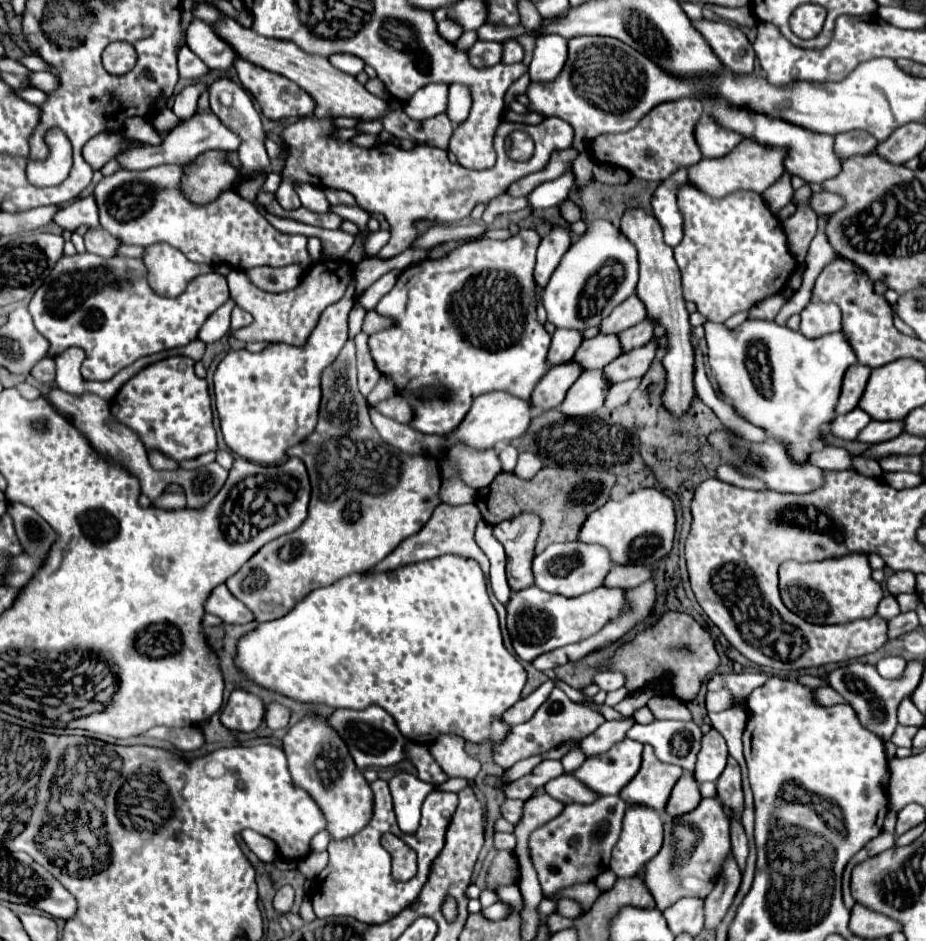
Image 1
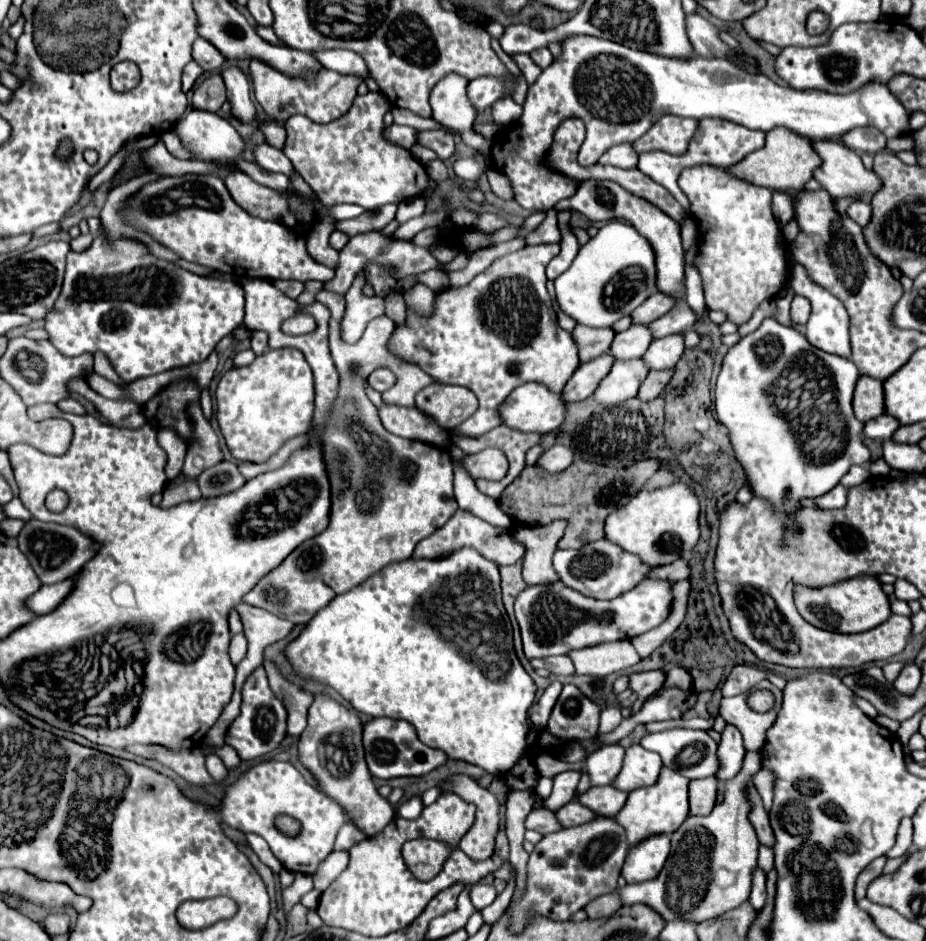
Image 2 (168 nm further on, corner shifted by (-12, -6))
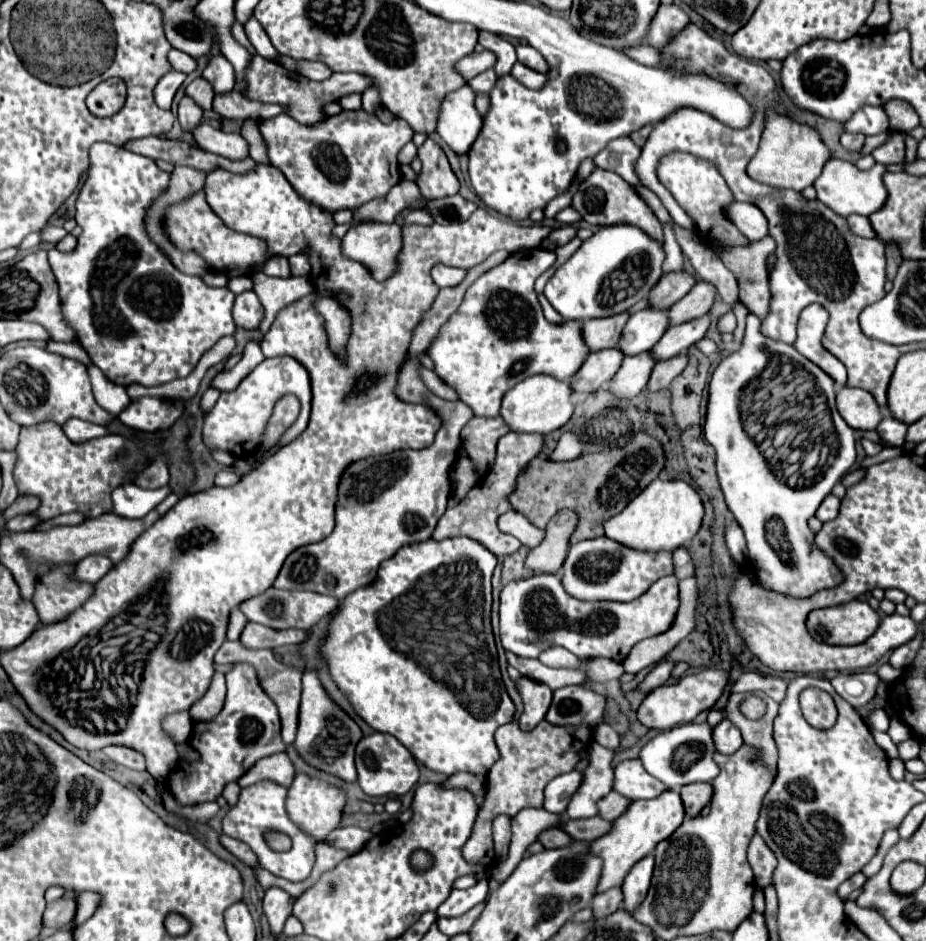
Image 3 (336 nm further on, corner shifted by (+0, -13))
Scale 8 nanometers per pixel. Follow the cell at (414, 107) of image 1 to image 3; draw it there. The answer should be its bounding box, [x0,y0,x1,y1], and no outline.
[436,85,482,153]

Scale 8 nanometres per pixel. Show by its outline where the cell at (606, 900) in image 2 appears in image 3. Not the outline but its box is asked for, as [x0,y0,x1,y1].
[592,889,622,919]

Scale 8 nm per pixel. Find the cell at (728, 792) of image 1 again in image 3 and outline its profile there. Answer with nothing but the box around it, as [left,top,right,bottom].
[748,833,776,889]

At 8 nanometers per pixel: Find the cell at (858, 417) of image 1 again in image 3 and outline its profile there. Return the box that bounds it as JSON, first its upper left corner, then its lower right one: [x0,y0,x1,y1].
[876,417,908,447]

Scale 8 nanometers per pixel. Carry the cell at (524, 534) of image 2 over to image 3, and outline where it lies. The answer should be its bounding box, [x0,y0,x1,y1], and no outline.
[526,509,578,573]

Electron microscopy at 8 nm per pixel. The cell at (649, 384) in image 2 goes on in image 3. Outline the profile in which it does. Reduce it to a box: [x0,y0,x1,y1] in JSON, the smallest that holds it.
[648,355,688,391]

